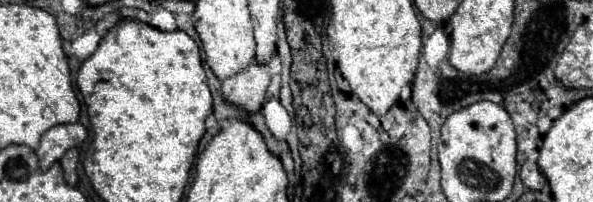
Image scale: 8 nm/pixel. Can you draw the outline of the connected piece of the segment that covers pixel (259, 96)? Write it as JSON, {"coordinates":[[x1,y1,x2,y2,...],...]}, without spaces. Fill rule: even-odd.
{"coordinates":[[252,62,246,70,222,82,222,96,228,104,242,106,248,112,258,112,266,100,264,94,270,78,268,66,258,66,258,62]]}

